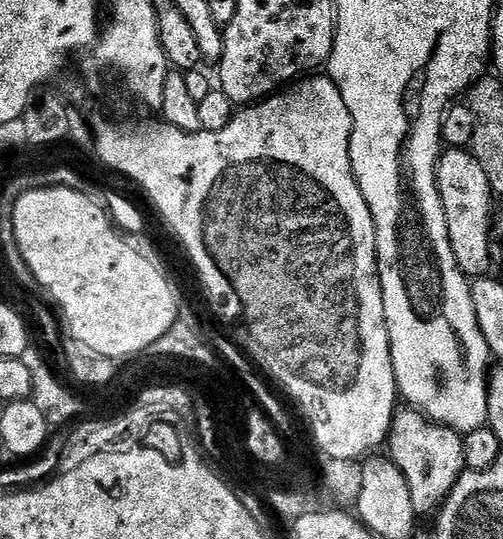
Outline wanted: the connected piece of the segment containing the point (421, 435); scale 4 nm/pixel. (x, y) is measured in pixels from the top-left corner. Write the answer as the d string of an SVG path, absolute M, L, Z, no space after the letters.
M404 406L397 411L392 418L392 429L388 431L386 441L387 451L393 464L398 466L400 473L406 478L406 486L410 486L410 503L414 505L417 517L435 517L438 509L444 505L444 499L454 490L458 478L465 472L464 466L464 436L448 428L444 424L438 424L435 420L429 420L421 412L417 412L411 406Z

